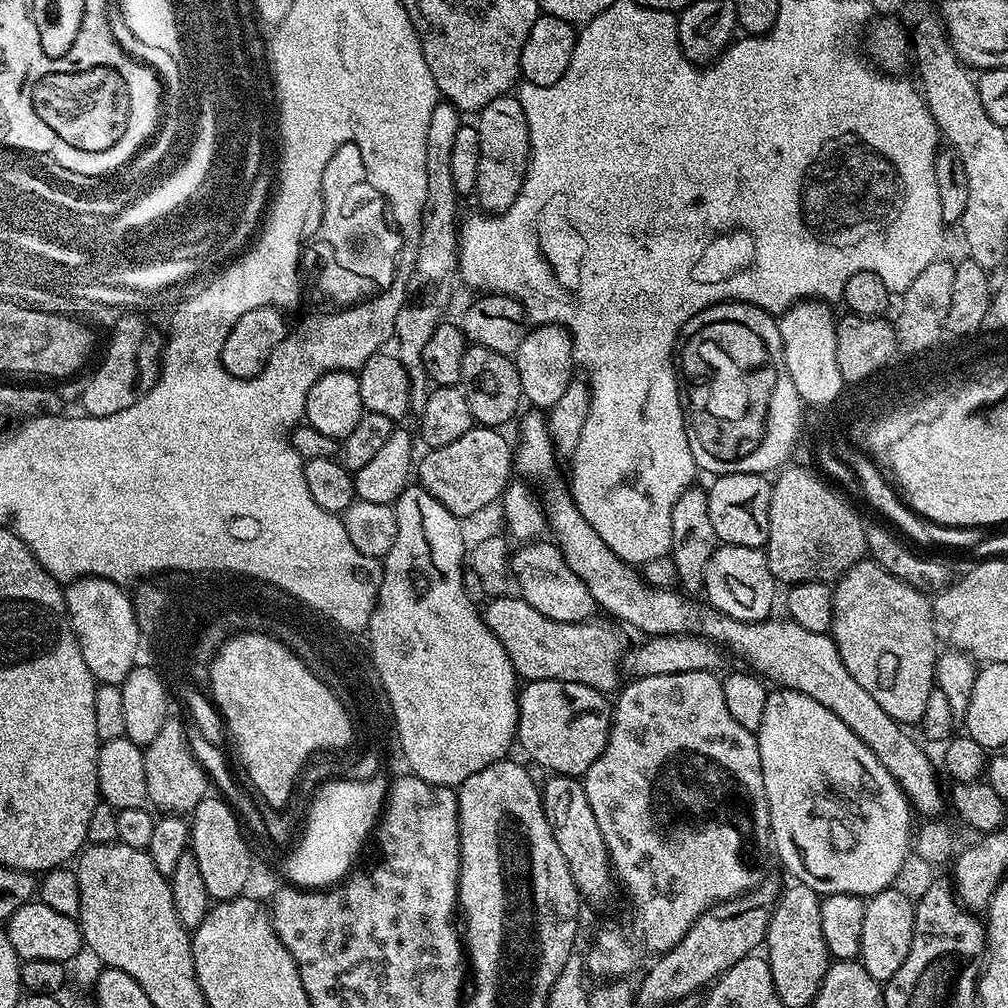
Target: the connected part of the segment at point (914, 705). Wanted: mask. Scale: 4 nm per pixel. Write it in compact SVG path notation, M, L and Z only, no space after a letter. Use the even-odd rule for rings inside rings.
M871 558L846 570L832 589L832 641L854 674L854 682L899 724L919 725L936 682L938 641L932 621L932 600L902 582Z

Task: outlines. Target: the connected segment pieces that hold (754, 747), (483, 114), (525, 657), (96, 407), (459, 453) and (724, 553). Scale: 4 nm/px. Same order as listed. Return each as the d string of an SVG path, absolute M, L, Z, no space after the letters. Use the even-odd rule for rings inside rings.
M712 672L637 676L629 679L619 689L616 698L612 708L612 729L608 735L606 750L602 750L602 754L593 762L590 770L584 772L582 783L586 798L590 802L590 810L594 814L594 822L598 822L598 830L602 830L602 838L606 842L615 879L619 887L620 884L624 887L624 892L632 903L632 916L636 919L636 928L652 954L663 954L669 952L682 939L690 930L690 926L694 926L694 922L708 908L761 887L763 880L760 879L763 878L764 867L768 864L768 852L770 856L770 829L766 786L762 782L760 747L755 732L746 730L746 726L738 726L738 722L734 722L734 717L726 706L726 698L722 698L721 677L719 675L716 677Z
M509 94L494 98L494 102L480 109L475 120L474 127L478 134L480 153L474 195L477 202L484 207L481 209L485 213L504 212L510 206L514 206L514 198L518 198L522 190L522 182L526 178L528 169L528 157L532 151L530 130L519 95Z
M505 594L489 599L488 605L483 605L482 615L486 626L496 635L498 642L502 642L502 646L506 650L506 654L510 658L510 662L514 666L517 677L521 681L527 682L529 680L561 680L562 682L582 682L583 684L589 684L592 688L597 688L599 692L605 694L612 694L621 687L622 679L622 665L626 655L626 647L624 648L624 636L615 628L615 623L609 622L607 619L600 620L601 618L593 618L591 620L583 620L582 622L554 622L554 618L546 618L546 614L538 614L538 610L534 610L534 606L527 604L525 600L520 599L516 594Z
M124 314L112 328L112 337L106 343L111 351L96 365L96 373L84 388L83 411L90 416L109 416L118 414L138 402L154 386L156 375L160 373L162 359L162 336L155 332L140 314Z
M474 426L466 434L462 434L462 438L450 442L450 446L425 451L425 456L421 460L419 457L414 468L419 487L425 488L434 498L438 498L438 502L442 502L442 506L446 506L446 510L450 510L450 514L458 518L478 515L483 508L490 507L495 500L497 503L503 497L504 490L510 483L508 475L513 475L514 472L514 448L510 440L508 444L504 434L503 431L494 428Z
M720 544L706 566L702 592L703 595L708 595L706 600L711 607L718 609L719 612L730 618L735 620L766 620L773 615L772 603L776 600L776 588L778 589L778 582L770 574L768 557L761 549Z

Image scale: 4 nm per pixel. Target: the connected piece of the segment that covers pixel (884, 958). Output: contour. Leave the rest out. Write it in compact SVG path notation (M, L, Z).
M893 886L882 890L865 903L866 918L862 918L862 946L859 961L866 966L870 978L887 982L898 974L898 966L906 962L910 954L910 942L914 938L914 918L916 905L913 897L899 892L899 887Z

